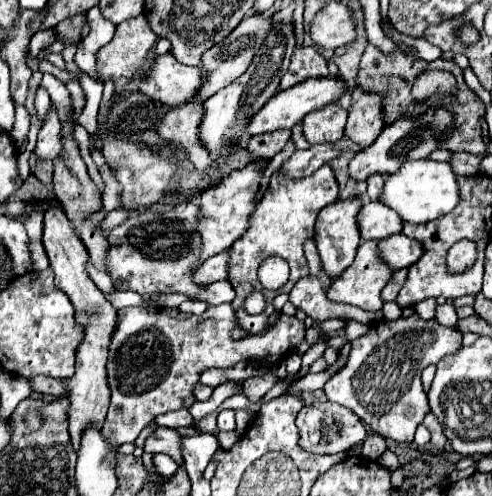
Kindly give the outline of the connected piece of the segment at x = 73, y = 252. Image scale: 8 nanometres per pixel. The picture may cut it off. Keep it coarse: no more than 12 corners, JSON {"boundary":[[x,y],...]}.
{"boundary":[[58,208],[44,214],[56,288],[86,338],[68,378],[68,432],[102,426],[116,310],[86,274],[88,252]]}

